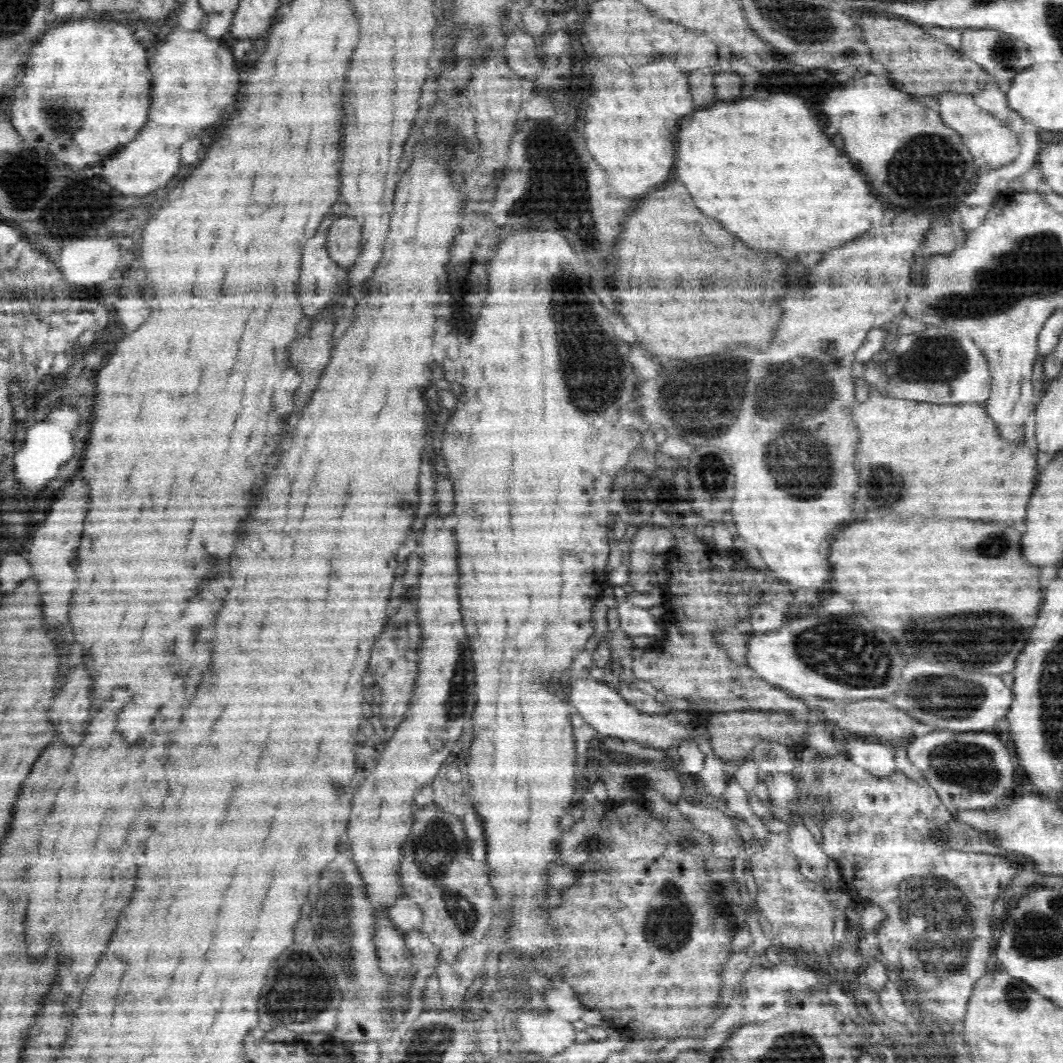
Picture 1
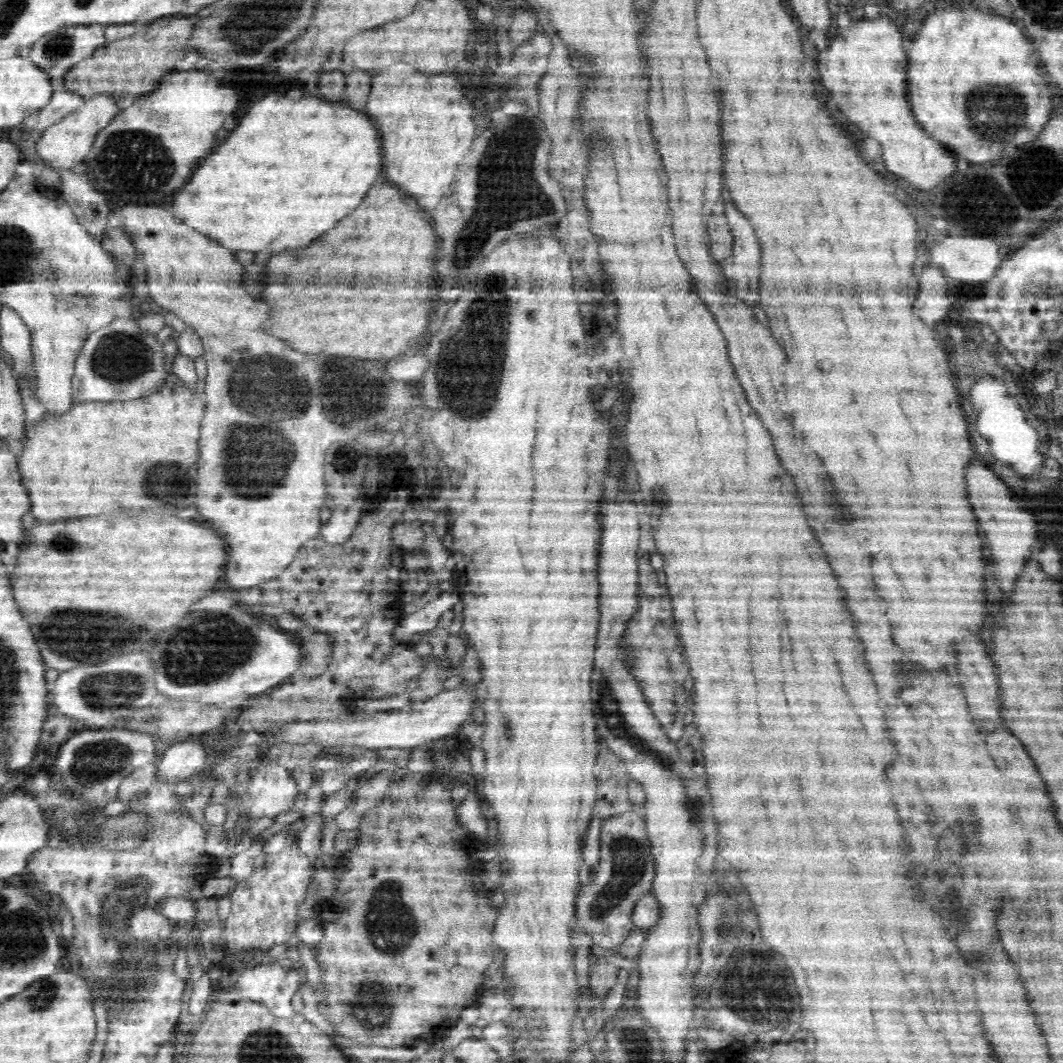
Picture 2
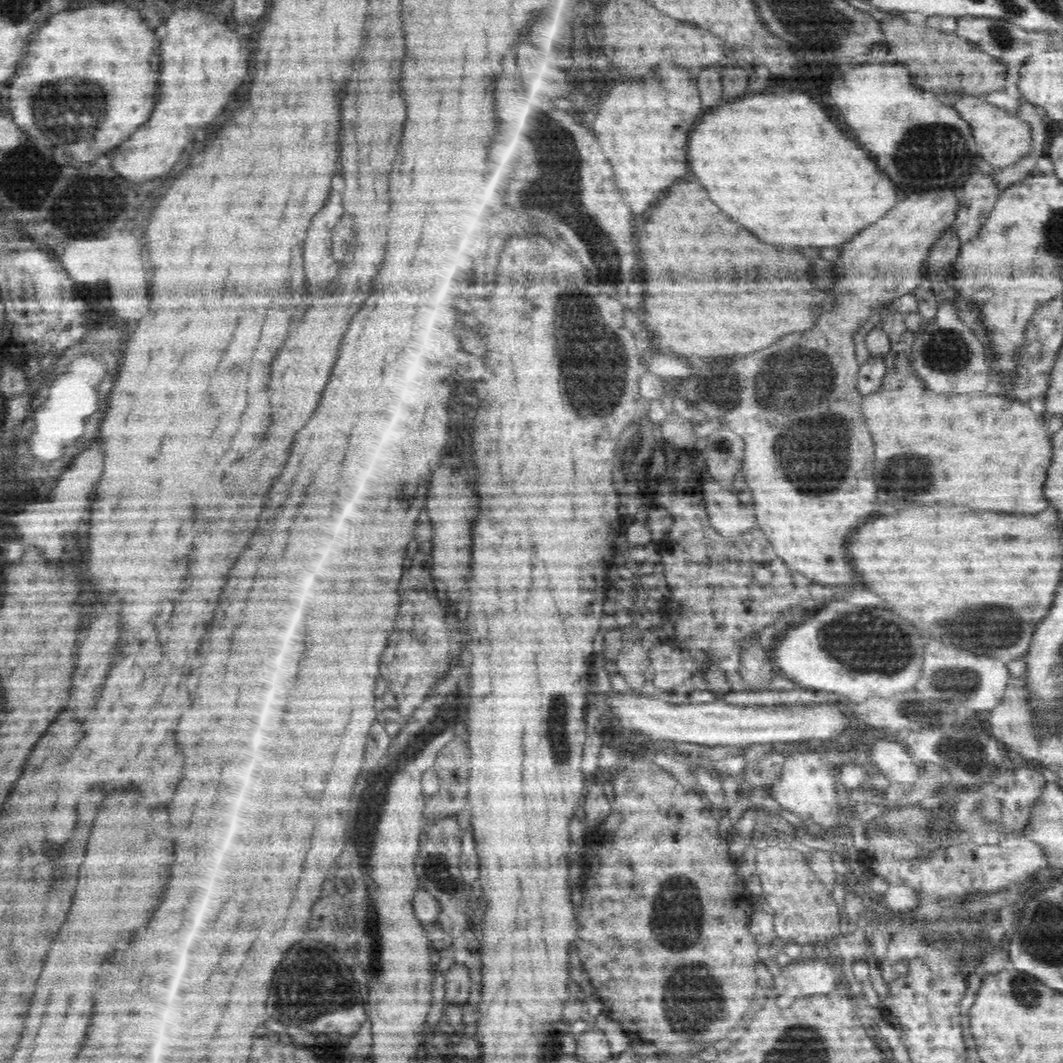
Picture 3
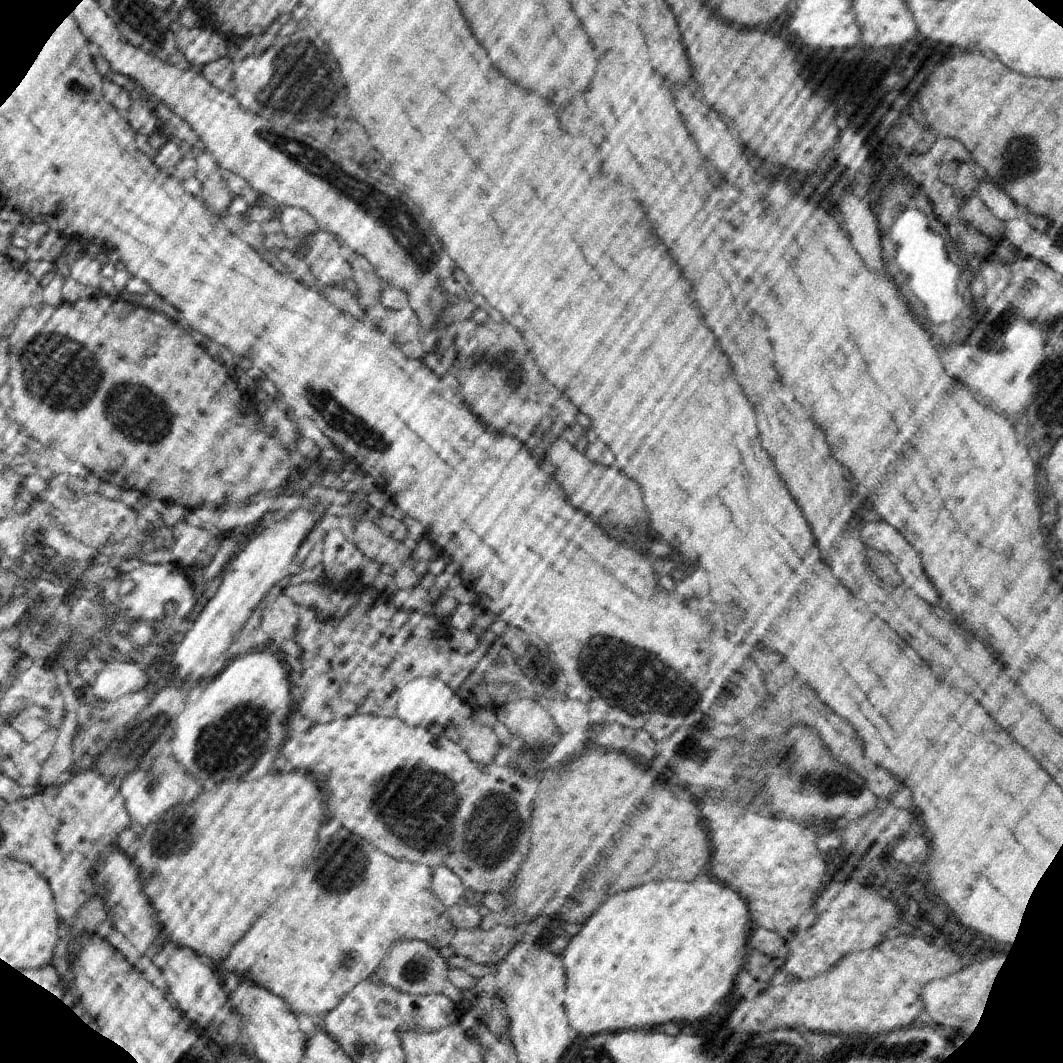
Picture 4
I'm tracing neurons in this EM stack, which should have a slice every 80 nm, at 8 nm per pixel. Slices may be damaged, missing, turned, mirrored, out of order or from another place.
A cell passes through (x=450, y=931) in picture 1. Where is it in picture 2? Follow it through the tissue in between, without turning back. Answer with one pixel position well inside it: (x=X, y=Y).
(x=604, y=905)

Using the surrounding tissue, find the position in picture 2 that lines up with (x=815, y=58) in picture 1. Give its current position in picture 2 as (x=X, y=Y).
(x=247, y=58)

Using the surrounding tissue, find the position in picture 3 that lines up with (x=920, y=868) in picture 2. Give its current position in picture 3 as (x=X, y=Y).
(x=141, y=872)

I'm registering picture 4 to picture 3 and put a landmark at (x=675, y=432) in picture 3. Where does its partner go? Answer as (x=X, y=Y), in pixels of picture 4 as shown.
(x=520, y=703)

